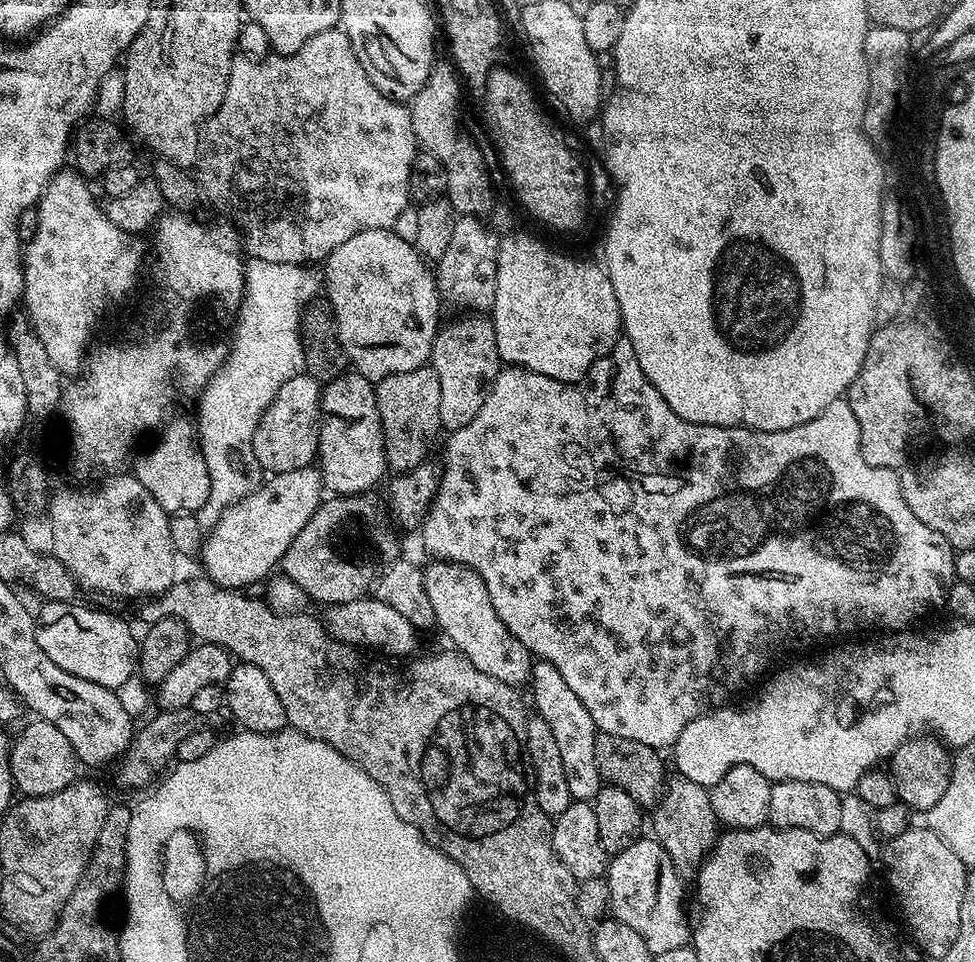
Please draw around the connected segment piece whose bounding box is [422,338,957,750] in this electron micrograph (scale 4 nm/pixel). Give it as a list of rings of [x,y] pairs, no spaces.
[[[626,338],[617,340],[615,346],[607,356],[594,362],[594,366],[584,375],[583,380],[577,384],[563,384],[554,378],[546,378],[546,374],[532,372],[528,368],[515,366],[501,367],[500,373],[496,375],[496,381],[488,392],[486,402],[482,402],[482,410],[470,422],[470,426],[462,426],[462,430],[451,433],[447,437],[448,445],[444,448],[444,460],[442,459],[442,471],[440,474],[440,485],[436,491],[436,497],[432,505],[428,507],[424,515],[422,533],[424,532],[424,548],[432,555],[433,561],[446,560],[450,564],[461,564],[470,570],[474,570],[486,582],[486,590],[490,590],[490,602],[494,602],[494,610],[498,610],[498,618],[506,622],[506,630],[526,646],[536,660],[545,660],[553,664],[562,674],[562,679],[578,698],[582,698],[582,706],[590,710],[590,718],[594,718],[597,729],[606,734],[614,734],[618,738],[630,738],[630,742],[642,742],[642,746],[650,746],[657,750],[671,749],[675,744],[678,734],[694,722],[701,714],[725,707],[728,700],[740,687],[748,688],[760,675],[763,677],[769,671],[775,660],[783,658],[787,652],[796,652],[799,648],[808,648],[835,632],[860,632],[863,628],[881,628],[879,631],[884,634],[895,634],[901,630],[908,630],[912,624],[928,607],[936,608],[945,603],[948,599],[948,589],[952,587],[957,579],[955,574],[955,558],[957,553],[938,534],[938,530],[930,530],[910,506],[906,506],[906,498],[902,498],[900,489],[900,477],[893,469],[870,466],[866,458],[862,458],[862,446],[860,445],[860,431],[858,430],[858,418],[854,418],[854,410],[850,410],[847,399],[841,398],[830,402],[826,410],[818,418],[810,422],[802,422],[790,430],[778,430],[777,432],[756,432],[752,428],[723,428],[722,426],[710,426],[709,424],[695,424],[686,422],[686,418],[678,418],[674,410],[658,394],[656,387],[646,378],[642,366],[638,366],[638,354],[634,354],[634,346]]]

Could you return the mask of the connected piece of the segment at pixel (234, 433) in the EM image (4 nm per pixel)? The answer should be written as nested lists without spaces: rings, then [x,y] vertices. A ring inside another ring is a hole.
[[[255,258],[245,263],[244,301],[240,303],[240,312],[230,332],[232,340],[230,336],[228,357],[198,397],[200,452],[210,474],[210,498],[198,513],[201,521],[215,522],[231,504],[249,496],[262,483],[262,469],[252,449],[256,433],[244,428],[248,416],[236,412],[236,408],[244,408],[244,404],[260,404],[260,408],[267,410],[264,404],[271,406],[278,390],[282,390],[290,378],[304,372],[300,313],[306,307],[305,301],[315,297],[322,288],[321,277],[317,273],[315,276],[312,270],[303,264]],[[216,404],[232,404],[232,416],[224,412],[224,420],[232,420],[232,428],[216,428],[216,420],[220,420],[220,416],[216,416]],[[220,447],[228,448],[228,460],[216,460]]]

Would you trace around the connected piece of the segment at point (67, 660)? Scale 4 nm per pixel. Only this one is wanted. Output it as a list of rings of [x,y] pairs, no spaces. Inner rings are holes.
[[[63,600],[41,603],[36,626],[38,646],[42,646],[46,658],[50,658],[54,666],[62,666],[66,674],[118,690],[122,682],[137,671],[138,636],[126,621],[108,612],[95,612],[80,603]]]

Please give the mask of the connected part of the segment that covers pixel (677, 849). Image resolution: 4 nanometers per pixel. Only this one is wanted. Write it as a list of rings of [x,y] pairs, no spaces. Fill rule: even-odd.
[[[684,776],[684,786],[680,782],[676,790],[672,790],[672,796],[668,796],[668,800],[666,800],[666,794],[662,793],[660,801],[651,809],[651,812],[651,835],[667,850],[673,864],[683,869],[685,873],[686,871],[689,874],[695,873],[704,857],[715,848],[718,839],[718,831],[716,832],[718,821],[714,814],[711,791],[703,788],[698,782],[686,784]]]

